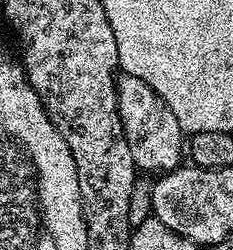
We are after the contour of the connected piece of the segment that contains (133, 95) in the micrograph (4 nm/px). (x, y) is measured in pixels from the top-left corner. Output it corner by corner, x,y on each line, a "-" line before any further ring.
125,73
117,78
117,102
127,147
131,147
131,159
138,170
149,175
160,175
178,168
183,161
183,134
179,119
171,115
171,107
163,103
161,96
143,79

